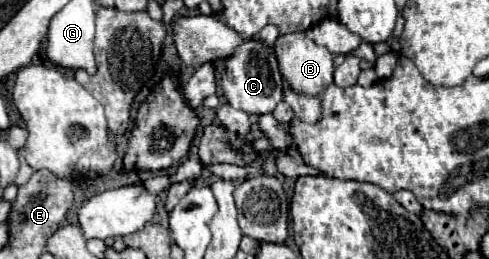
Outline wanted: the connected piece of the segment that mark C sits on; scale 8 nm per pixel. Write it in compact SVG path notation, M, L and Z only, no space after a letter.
M254 39L242 43L238 47L238 51L226 59L226 67L224 67L220 85L224 89L228 103L234 109L240 109L248 115L272 113L276 109L276 105L282 101L282 91L284 91L284 81L278 71L274 53L262 41L254 41Z

